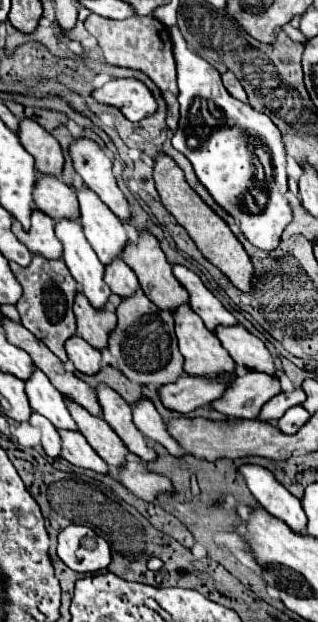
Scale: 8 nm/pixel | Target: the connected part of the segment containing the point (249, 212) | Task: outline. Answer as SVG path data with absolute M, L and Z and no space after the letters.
M177 25L169 27L169 35L177 63L181 103L181 119L173 135L173 147L193 163L199 181L237 219L245 237L255 247L271 251L291 221L291 209L283 197L287 191L287 173L279 129L267 115L229 95L219 71L187 47Z

